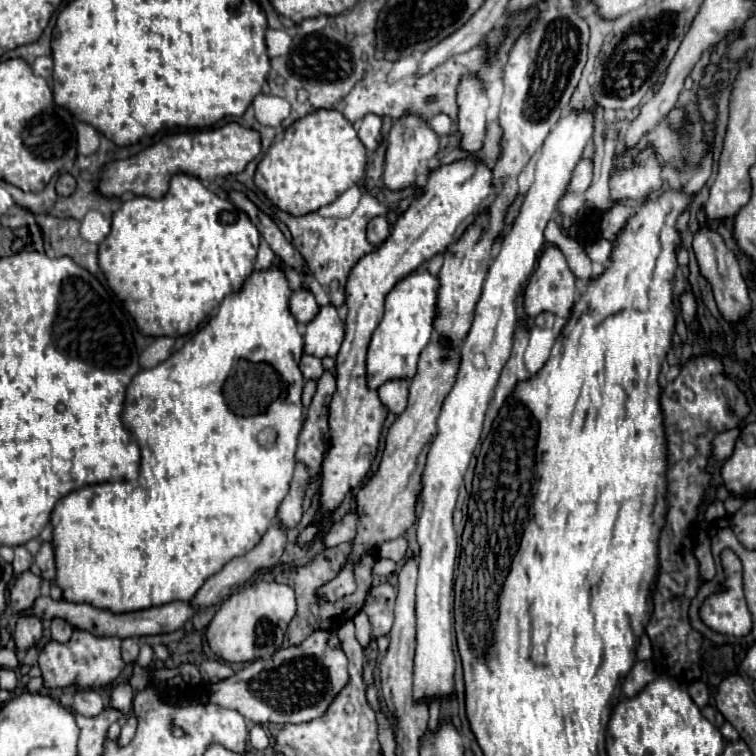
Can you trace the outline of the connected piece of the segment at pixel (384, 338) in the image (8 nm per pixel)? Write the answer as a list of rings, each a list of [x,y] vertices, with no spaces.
[[[429,272],[409,274],[389,292],[385,300],[385,314],[373,332],[367,352],[367,386],[377,390],[387,380],[411,380],[417,372],[417,362],[433,336],[433,320],[437,314],[439,282]]]

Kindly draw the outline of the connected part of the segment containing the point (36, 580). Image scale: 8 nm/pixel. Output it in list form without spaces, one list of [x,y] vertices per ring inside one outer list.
[[[23,572],[15,580],[15,586],[9,594],[9,606],[17,612],[25,610],[25,608],[31,608],[35,598],[39,596],[39,590],[41,590],[41,578],[35,576],[33,572]]]

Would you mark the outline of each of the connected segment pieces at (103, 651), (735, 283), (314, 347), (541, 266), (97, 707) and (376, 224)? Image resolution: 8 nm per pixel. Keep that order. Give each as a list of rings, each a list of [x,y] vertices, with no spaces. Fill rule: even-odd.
[[[75,630],[69,642],[61,644],[61,642],[51,640],[41,650],[39,668],[41,668],[45,688],[65,688],[69,684],[77,684],[81,688],[107,686],[125,668],[125,662],[121,660],[121,640],[119,638],[97,638],[89,632]]]
[[[703,228],[697,232],[695,236],[695,242],[693,242],[693,250],[695,250],[695,256],[697,256],[697,262],[699,262],[699,268],[701,268],[701,274],[711,282],[713,286],[713,294],[715,294],[715,302],[719,306],[719,312],[721,316],[727,320],[727,322],[739,322],[743,320],[749,312],[751,312],[751,298],[749,298],[749,292],[747,292],[747,284],[743,280],[743,274],[741,274],[741,268],[739,268],[739,262],[735,258],[735,254],[731,250],[727,250],[723,238],[709,230],[709,228]]]
[[[331,304],[323,306],[319,314],[307,324],[307,342],[303,346],[303,352],[317,358],[335,358],[343,342],[343,330],[345,324],[339,318],[337,308],[333,308]]]
[[[549,246],[543,258],[537,264],[537,270],[531,274],[525,292],[523,292],[523,308],[529,318],[535,318],[541,312],[553,312],[557,316],[569,318],[575,302],[575,276],[563,256],[563,252],[555,246]]]
[[[79,690],[75,692],[75,698],[73,698],[73,710],[83,714],[83,716],[97,716],[99,712],[103,712],[105,704],[103,704],[103,698],[93,692],[93,690]]]
[[[379,216],[379,218],[373,218],[371,224],[367,226],[367,240],[373,244],[373,246],[379,246],[381,242],[385,242],[389,236],[389,224],[385,220],[385,216]]]

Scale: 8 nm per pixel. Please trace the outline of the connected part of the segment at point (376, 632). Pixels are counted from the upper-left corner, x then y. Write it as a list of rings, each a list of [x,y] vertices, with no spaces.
[[[379,584],[369,590],[363,610],[371,620],[371,640],[379,636],[389,636],[393,626],[393,608],[397,600],[397,590],[391,584]]]

